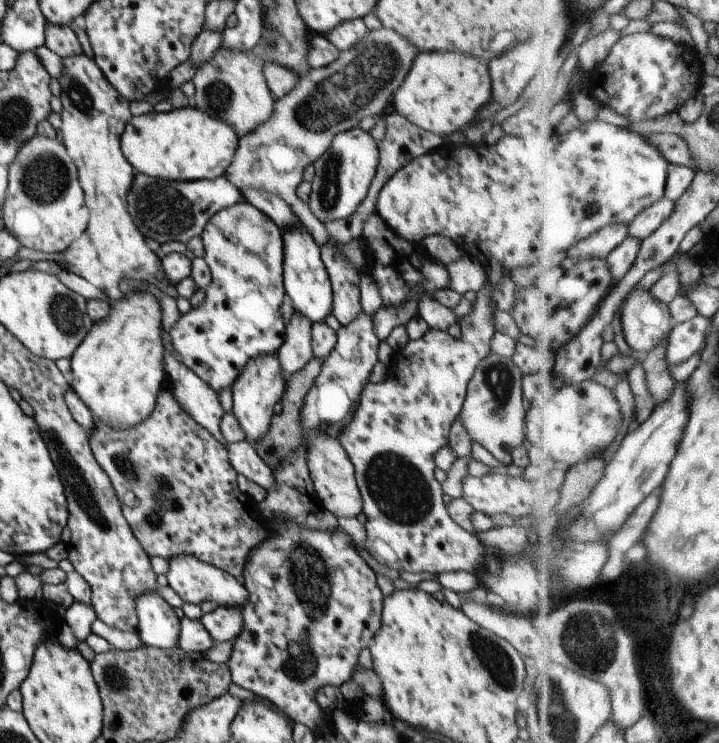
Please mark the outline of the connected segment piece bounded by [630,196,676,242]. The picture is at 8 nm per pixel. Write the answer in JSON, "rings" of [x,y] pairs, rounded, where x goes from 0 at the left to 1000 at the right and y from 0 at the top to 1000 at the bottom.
{"rings":[[[928,264],[911,272],[878,299],[878,316],[896,326],[936,289],[940,272]]]}

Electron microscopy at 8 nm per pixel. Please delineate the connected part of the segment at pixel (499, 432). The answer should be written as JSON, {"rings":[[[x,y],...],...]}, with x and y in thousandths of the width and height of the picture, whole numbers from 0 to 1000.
{"rings":[[[682,475],[656,505],[638,563],[655,591],[668,596],[709,633],[722,630],[734,615],[732,600],[727,501],[711,483]]]}

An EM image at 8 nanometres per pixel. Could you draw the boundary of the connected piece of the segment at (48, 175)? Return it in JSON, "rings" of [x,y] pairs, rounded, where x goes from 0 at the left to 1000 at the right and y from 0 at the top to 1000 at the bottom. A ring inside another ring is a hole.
{"rings":[[[53,179],[40,186],[25,201],[10,244],[8,266],[3,276],[4,303],[31,331],[56,339],[86,341],[117,315],[124,283],[110,246],[107,223],[88,188]]]}

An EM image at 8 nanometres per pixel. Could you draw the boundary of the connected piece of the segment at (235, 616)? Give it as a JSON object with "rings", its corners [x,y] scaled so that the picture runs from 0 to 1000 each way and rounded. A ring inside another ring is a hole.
{"rings":[[[306,816],[280,832],[298,864],[325,863],[339,845],[339,830],[331,817]]]}

